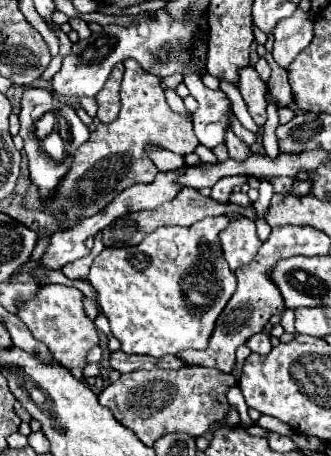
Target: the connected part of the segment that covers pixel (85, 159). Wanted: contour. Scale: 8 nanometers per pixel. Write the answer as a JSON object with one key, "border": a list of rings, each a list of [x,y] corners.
{"border":[[[131,58],[123,64],[125,76],[121,84],[119,118],[111,124],[97,124],[97,128],[91,132],[91,138],[77,148],[73,166],[69,174],[63,178],[61,188],[51,202],[43,202],[37,194],[37,188],[31,184],[31,190],[25,198],[25,204],[29,208],[45,206],[45,210],[51,212],[55,218],[59,218],[61,214],[77,218],[93,216],[95,212],[103,210],[125,188],[137,182],[153,182],[159,170],[145,154],[147,144],[159,144],[181,156],[191,154],[199,144],[199,140],[193,134],[191,118],[173,112],[165,102],[159,78],[147,74],[143,68],[139,68],[139,62]]]}

